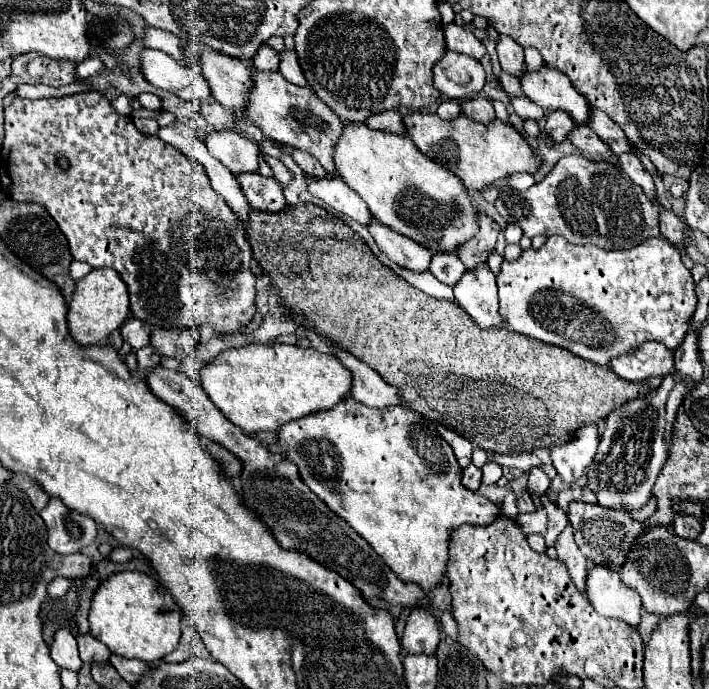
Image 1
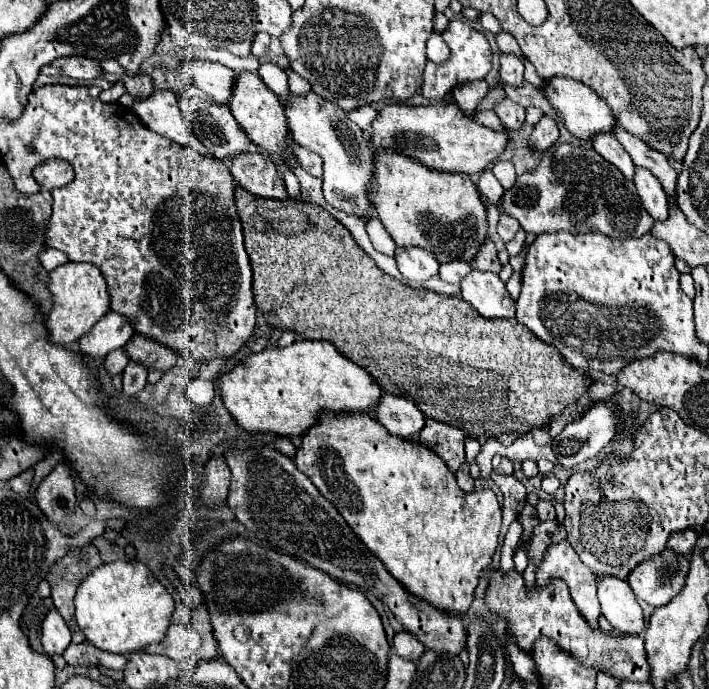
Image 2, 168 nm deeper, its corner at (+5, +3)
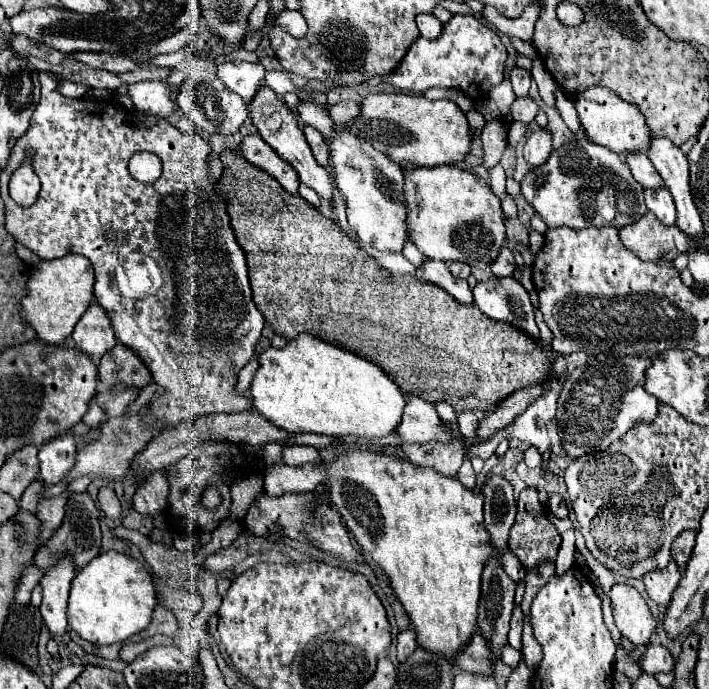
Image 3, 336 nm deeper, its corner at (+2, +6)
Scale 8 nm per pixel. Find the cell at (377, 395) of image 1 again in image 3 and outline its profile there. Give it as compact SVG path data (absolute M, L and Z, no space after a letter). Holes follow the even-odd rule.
M409 398L401 426L397 428L397 434L403 442L449 442L453 440L453 432L447 424L439 418L435 412L435 406L421 400L421 398Z

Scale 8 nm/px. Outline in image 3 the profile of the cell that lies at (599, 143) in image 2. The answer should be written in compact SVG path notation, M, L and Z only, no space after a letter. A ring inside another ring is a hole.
M633 152L625 156L625 162L629 164L635 180L643 186L643 188L657 188L657 186L665 186L663 178L657 174L657 170L653 168L653 164L649 162L649 158L641 152Z

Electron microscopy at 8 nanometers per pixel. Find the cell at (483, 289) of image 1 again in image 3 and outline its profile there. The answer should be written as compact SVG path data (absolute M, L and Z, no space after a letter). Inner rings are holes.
M491 278L481 280L473 288L475 304L493 320L509 322L519 330L527 330L527 336L539 340L539 328L535 324L529 292L515 278Z

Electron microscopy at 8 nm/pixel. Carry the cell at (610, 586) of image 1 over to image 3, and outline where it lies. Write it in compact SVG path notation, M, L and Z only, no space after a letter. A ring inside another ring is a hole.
M615 584L611 588L611 604L621 636L633 646L647 646L657 630L657 622L643 596L627 584Z

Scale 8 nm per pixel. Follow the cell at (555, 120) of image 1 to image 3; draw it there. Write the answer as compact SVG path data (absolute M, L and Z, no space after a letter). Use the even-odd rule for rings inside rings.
M547 128L533 132L523 148L523 156L529 166L541 166L551 154L551 134Z

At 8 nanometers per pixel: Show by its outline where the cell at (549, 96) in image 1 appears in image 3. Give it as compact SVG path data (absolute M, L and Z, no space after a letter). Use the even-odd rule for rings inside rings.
M601 86L587 88L585 92L573 96L573 102L579 112L579 120L585 128L585 134L593 142L597 142L597 144L621 154L621 156L625 156L629 152L647 152L649 142L653 138L649 134L649 126L645 122L645 116L637 110L637 106L621 100L611 90L601 88Z

